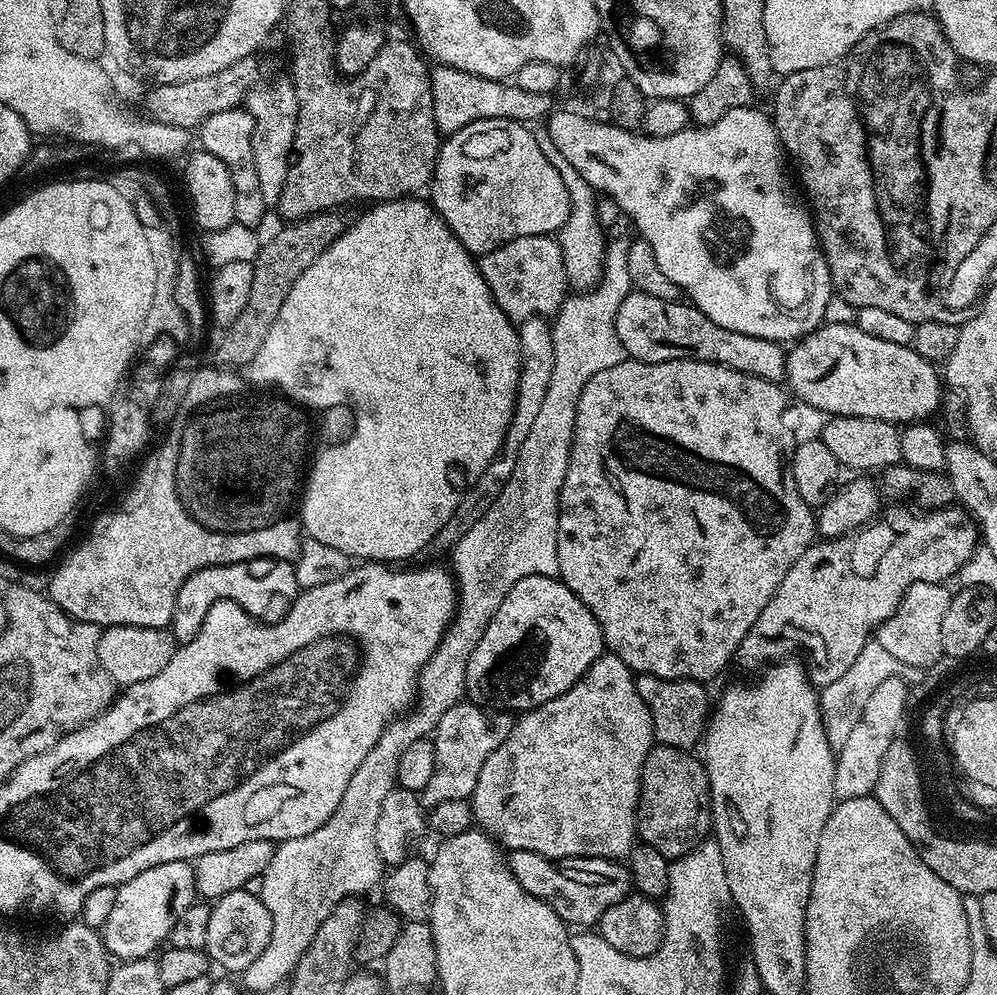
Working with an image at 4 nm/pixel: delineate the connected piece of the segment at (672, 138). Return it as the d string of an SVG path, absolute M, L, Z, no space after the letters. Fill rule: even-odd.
M749 106L730 110L730 114L718 118L718 122L713 124L689 126L678 134L650 136L643 131L621 126L616 135L616 176L590 178L586 184L588 188L597 188L600 194L615 201L621 213L632 219L633 226L640 231L637 233L646 242L650 242L650 250L654 250L654 258L658 261L662 274L666 274L670 282L677 284L683 295L699 312L706 314L710 322L718 322L718 326L726 326L726 330L738 330L738 334L750 334L754 338L796 342L807 336L809 332L815 332L825 323L826 306L834 297L834 289L824 251L820 248L819 240L816 239L814 217L803 203L800 205L796 201L796 196L788 185L788 176L784 173L784 160L786 164L786 153L780 146L780 139L771 115L767 111L759 112L756 106Z

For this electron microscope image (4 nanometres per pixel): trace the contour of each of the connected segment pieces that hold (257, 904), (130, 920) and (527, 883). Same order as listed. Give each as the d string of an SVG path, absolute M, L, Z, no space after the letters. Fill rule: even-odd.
M245 888L234 890L220 897L211 905L210 930L206 932L206 949L213 965L221 964L225 973L242 974L255 960L272 937L272 915L260 897L250 894Z
M158 866L142 870L142 874L130 878L130 882L116 888L114 910L104 923L102 935L104 947L117 961L151 957L171 937L178 913L168 906L170 890L172 886L164 886L164 874L158 874Z
M530 850L509 851L506 859L508 869L512 871L514 878L518 878L522 890L551 904L552 909L568 926L599 925L602 914L606 914L610 906L622 902L622 898L633 891L632 875L620 860L584 858L579 863L572 862L565 866ZM576 864L580 864L580 868Z

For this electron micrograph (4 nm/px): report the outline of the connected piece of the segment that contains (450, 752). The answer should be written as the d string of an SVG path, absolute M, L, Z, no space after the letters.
M461 702L450 706L446 714L436 724L431 737L434 746L434 772L430 774L430 782L426 782L422 793L425 809L438 806L438 802L454 802L468 800L474 786L478 786L478 774L482 774L482 766L486 766L486 758L510 738L510 730L514 716L508 710L489 710L471 702Z

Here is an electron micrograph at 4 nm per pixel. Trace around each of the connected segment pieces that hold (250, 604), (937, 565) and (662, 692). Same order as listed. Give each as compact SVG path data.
M227 564L226 566L210 566L190 574L190 578L186 578L186 582L182 582L182 590L178 590L178 598L174 602L170 631L177 645L190 642L196 637L198 630L202 630L202 622L206 618L210 606L214 606L214 602L233 600L252 616L260 618L265 615L263 612L271 606L275 596L292 598L297 595L295 567L272 566L269 572L264 572L261 576L255 576L251 572L252 570L246 564Z
M949 506L928 510L923 514L912 512L892 512L885 520L877 519L859 529L851 539L824 538L812 543L804 551L802 558L798 558L794 566L790 566L774 598L766 602L766 610L758 614L758 622L754 622L746 638L742 638L735 654L735 659L740 660L741 666L748 668L751 664L764 666L769 662L780 662L787 657L784 656L787 652L805 648L808 651L808 678L817 689L831 689L834 682L841 680L854 666L870 633L895 614L910 586L915 583L938 584L950 581L948 579L955 572L957 575L964 563L977 551L978 529L963 507Z
M636 676L636 689L646 702L652 719L652 734L656 744L665 744L685 750L692 750L701 743L710 719L708 692L698 680L667 680L657 676Z

